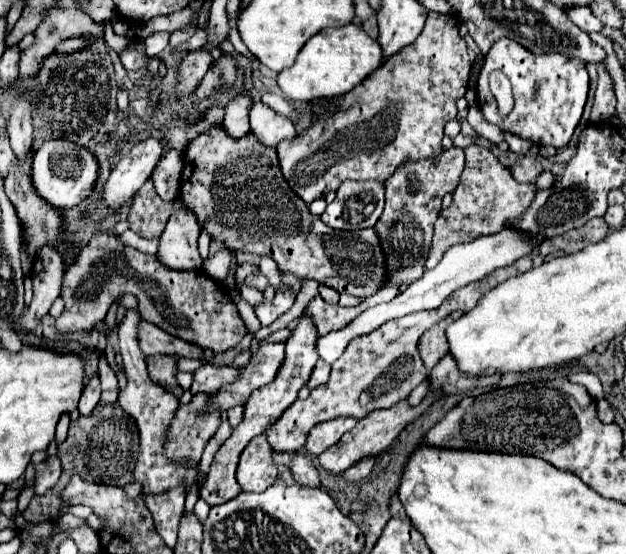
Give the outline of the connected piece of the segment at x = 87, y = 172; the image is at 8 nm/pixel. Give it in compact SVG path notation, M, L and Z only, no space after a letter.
M49 140L39 150L33 152L33 164L31 164L33 188L47 204L51 204L57 210L73 208L81 200L85 200L93 190L95 178L97 178L95 156L89 150L79 148L69 140Z

